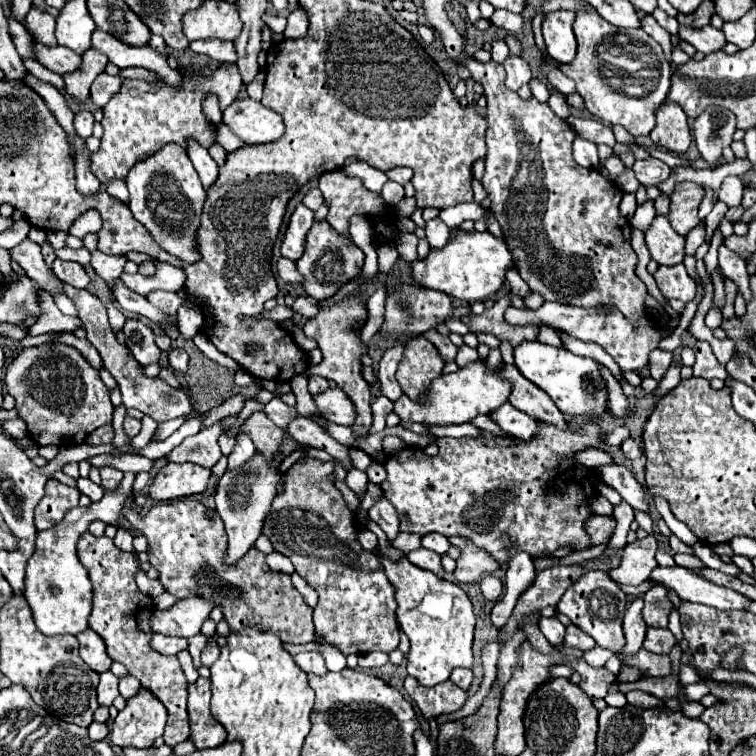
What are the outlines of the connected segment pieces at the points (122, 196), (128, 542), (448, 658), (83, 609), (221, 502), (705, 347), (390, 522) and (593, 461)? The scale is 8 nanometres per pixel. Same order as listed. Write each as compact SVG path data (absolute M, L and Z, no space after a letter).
M113 181L113 185L105 187L105 191L107 191L111 197L119 199L123 205L129 205L129 193L127 193L127 185L125 185L123 181Z
M117 529L117 535L115 535L115 545L119 547L119 549L123 549L123 551L133 551L133 535L131 535L131 531L129 529Z
M381 555L379 559L383 561L389 581L397 589L397 619L411 641L411 651L407 655L409 675L415 677L421 685L433 687L447 681L455 667L471 669L475 615L467 593L459 585L411 565L407 559L401 559L397 563Z
M125 473L115 493L105 491L105 497L101 501L91 503L89 507L75 507L71 509L71 513L67 513L67 517L59 525L55 525L55 529L37 533L35 553L27 563L23 595L29 607L33 609L35 625L43 635L77 635L87 629L93 591L91 591L91 581L87 577L87 569L83 569L83 565L77 559L75 545L79 535L83 535L89 529L91 521L101 519L105 523L113 525L117 523L123 501L131 495L133 479L135 479L133 473Z
M255 451L255 455L243 467L225 471L225 475L219 479L215 503L217 503L217 513L221 515L229 537L229 547L223 559L227 567L235 565L261 535L265 515L271 511L271 501L277 495L277 483L281 479L281 471L279 471L281 461L283 461L281 453L277 453L273 461L267 461L261 453Z
M697 341L693 347L695 361L693 365L693 376L703 377L703 379L721 379L721 381L727 381L729 375L725 371L725 365L721 365L713 351L711 351L711 345L707 341Z
M385 497L375 501L375 505L369 509L369 517L389 535L391 541L395 539L395 535L399 533L399 517L395 507Z
M593 448L575 453L575 455L571 457L571 461L573 461L573 463L579 462L589 469L607 465L607 463L613 463L613 459L611 459L607 453Z

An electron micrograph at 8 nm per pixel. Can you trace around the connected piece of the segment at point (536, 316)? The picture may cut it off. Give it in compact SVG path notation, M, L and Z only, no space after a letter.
M545 301L537 311L533 309L517 309L517 307L509 307L505 313L507 323L511 325L553 325L559 327L563 331L567 331L569 335L581 339L581 341L591 341L601 345L617 363L623 371L637 371L643 369L647 365L649 353L653 349L659 347L659 341L663 339L663 335L659 333L659 327L655 323L655 319L649 315L645 315L641 321L627 321L623 317L623 313L615 307L575 307L575 305L565 305L565 303L557 303L557 301Z

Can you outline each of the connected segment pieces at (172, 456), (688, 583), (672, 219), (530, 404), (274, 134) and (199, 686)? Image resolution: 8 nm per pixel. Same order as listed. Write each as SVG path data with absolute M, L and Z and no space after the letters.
M221 421L213 423L211 427L199 431L193 437L187 437L179 446L167 454L169 462L197 463L201 467L211 469L221 459L221 447L217 443L219 433L223 431Z
M655 567L649 575L649 581L653 585L661 585L665 589L671 589L677 593L681 601L691 601L691 603L701 603L709 605L721 611L729 609L745 609L747 603L751 603L747 597L727 589L719 587L707 579L703 579L697 573L691 573L685 567Z
M683 181L683 183L675 185L667 219L679 235L687 237L691 229L695 229L699 225L705 225L703 219L697 217L697 209L699 209L701 199L703 199L701 185L691 183L691 181Z
M505 365L503 375L509 377L509 381L513 383L513 391L509 397L511 405L515 405L519 411L527 413L529 417L533 417L537 421L545 421L559 429L569 427L565 415L559 413L559 409L551 401L551 397L547 397L547 393L543 393L537 385L531 385L531 381L527 381L519 373L519 369L515 369L515 365Z
M237 99L223 113L223 123L245 143L273 143L285 133L283 117L253 99Z
M199 677L195 685L189 687L189 725L191 725L191 739L195 741L197 749L219 747L227 739L227 731L209 711L211 699L211 681Z

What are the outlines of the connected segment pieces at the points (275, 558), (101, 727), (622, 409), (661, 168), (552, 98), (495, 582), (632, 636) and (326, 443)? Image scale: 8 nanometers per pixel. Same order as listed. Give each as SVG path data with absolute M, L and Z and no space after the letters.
M269 553L267 557L265 557L265 563L269 565L269 569L271 571L277 571L277 573L287 573L287 575L291 575L295 569L293 569L293 565L287 561L287 559L283 559L283 557L279 557L279 553Z
M97 721L93 725L89 725L87 731L89 731L89 739L91 741L101 741L101 739L105 739L109 735L107 723L97 723Z
M603 367L603 377L605 377L605 381L607 381L609 389L611 389L611 399L609 399L611 415L613 415L615 419L621 419L621 417L625 417L625 415L629 413L629 401L627 401L625 393L623 393L619 381L611 375L611 371L609 371L607 367Z
M649 157L645 161L635 161L631 169L635 171L635 177L639 179L639 183L645 185L645 187L665 181L669 177L669 173L671 173L671 169L663 161L655 159L655 157Z
M553 89L551 91L551 95L549 95L549 107L555 111L555 115L557 117L561 117L561 119L567 119L569 115L571 115L571 111L569 111L569 105L567 105L567 97L563 95L563 93L559 93L557 89Z
M495 575L483 577L481 583L479 583L479 587L481 587L483 597L485 597L487 601L491 601L491 603L495 603L495 601L501 597L501 593L503 593L503 583L501 583L501 579L495 577Z
M635 599L629 605L629 609L625 611L623 631L625 631L627 645L621 651L623 655L635 655L643 645L643 639L645 639L645 633L647 633L647 623L643 621L641 609L643 609L643 599Z
M295 417L289 425L287 431L291 433L291 437L301 443L301 445L309 445L309 447L317 447L317 449L325 449L327 453L331 453L335 459L339 459L345 469L351 469L351 461L349 461L349 449L343 447L341 443L337 443L321 425L317 425L315 421L307 419L307 417Z

